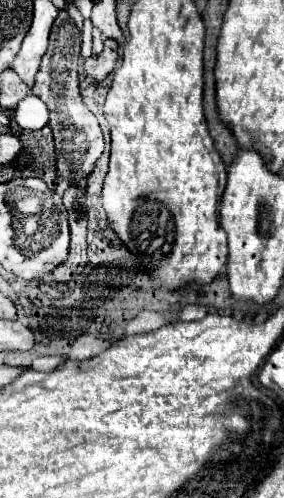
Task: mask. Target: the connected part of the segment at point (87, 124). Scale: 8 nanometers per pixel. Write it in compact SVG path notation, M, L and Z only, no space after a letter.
M65 10L53 22L51 36L49 36L49 50L43 56L41 68L35 76L33 94L41 98L49 108L49 126L53 130L55 140L55 158L57 158L57 194L63 194L69 184L83 186L85 180L93 174L95 162L103 152L103 132L99 128L97 118L93 112L83 104L79 94L79 58L81 58L81 36L75 28L73 20Z

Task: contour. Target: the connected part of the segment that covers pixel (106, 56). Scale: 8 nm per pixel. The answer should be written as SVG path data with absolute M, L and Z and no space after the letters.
M105 40L105 50L101 56L91 56L89 60L83 62L83 70L85 70L85 76L93 76L95 80L103 80L109 72L113 72L115 68L115 62L119 58L117 54L117 48L119 48L119 42L117 40Z

